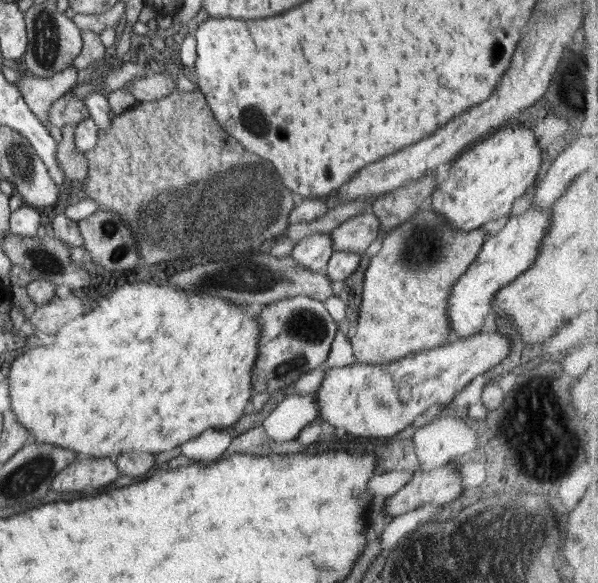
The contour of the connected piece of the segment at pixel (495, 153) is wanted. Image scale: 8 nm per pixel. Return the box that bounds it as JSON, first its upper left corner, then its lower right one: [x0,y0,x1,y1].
[426,120,542,231]

